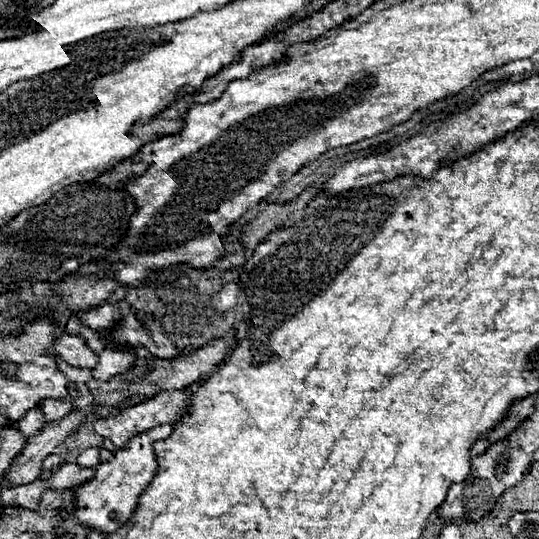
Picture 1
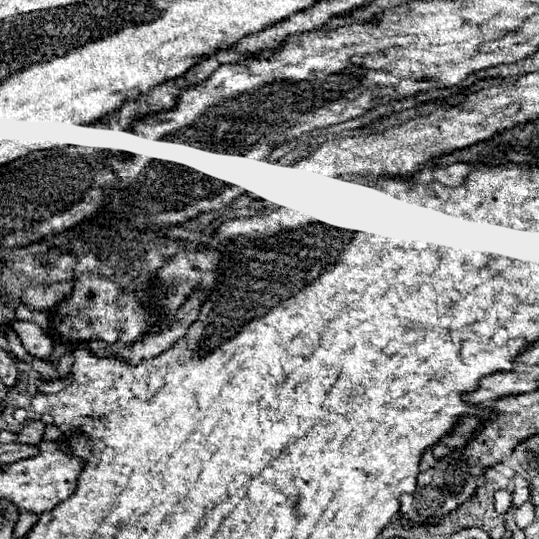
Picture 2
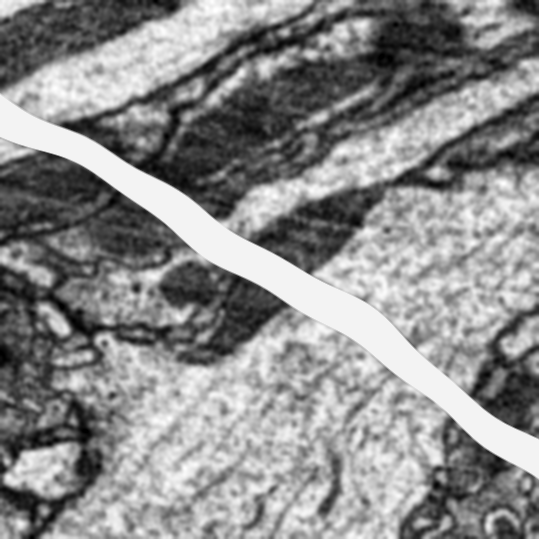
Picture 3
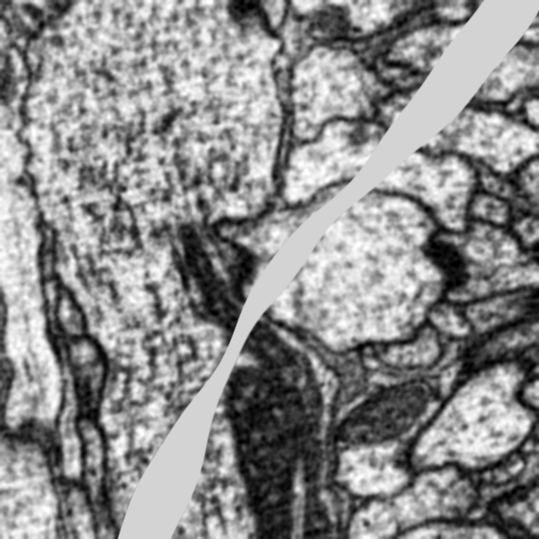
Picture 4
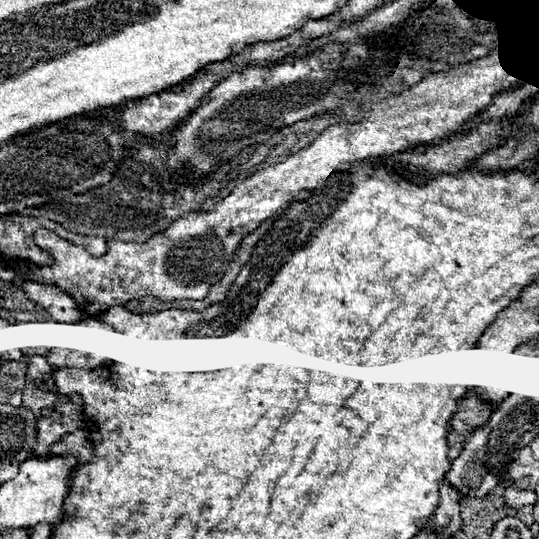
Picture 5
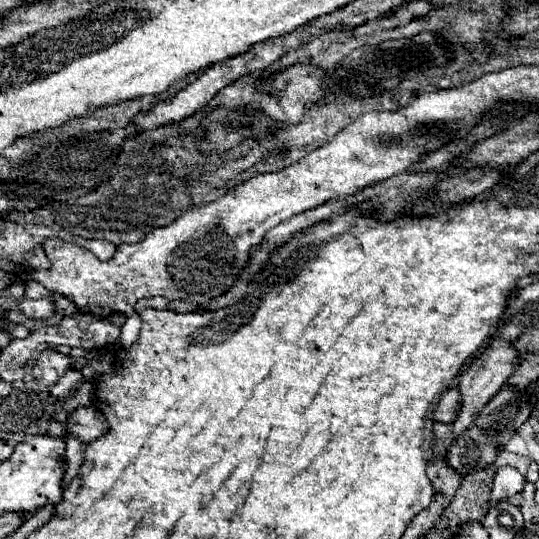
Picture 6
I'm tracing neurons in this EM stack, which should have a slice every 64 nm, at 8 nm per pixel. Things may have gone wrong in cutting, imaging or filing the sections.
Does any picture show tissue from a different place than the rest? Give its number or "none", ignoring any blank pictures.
4

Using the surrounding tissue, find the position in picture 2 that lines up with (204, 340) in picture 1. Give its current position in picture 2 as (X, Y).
(158, 320)

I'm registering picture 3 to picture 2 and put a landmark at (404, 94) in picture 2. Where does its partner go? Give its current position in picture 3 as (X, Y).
(437, 71)

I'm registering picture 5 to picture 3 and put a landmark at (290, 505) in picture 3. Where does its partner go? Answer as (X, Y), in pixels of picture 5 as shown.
(292, 506)

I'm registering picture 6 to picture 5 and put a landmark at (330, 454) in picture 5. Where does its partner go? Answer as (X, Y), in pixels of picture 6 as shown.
(323, 457)

